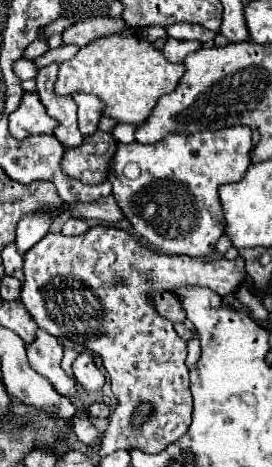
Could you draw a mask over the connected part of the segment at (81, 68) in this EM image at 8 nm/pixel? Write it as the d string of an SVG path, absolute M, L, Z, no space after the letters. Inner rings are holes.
M108 35L80 47L80 51L70 61L64 61L60 65L56 93L92 93L106 103L104 113L108 117L116 117L120 123L142 123L152 113L156 101L176 89L182 75L184 63L166 61L164 53L156 49L150 41L136 35Z

